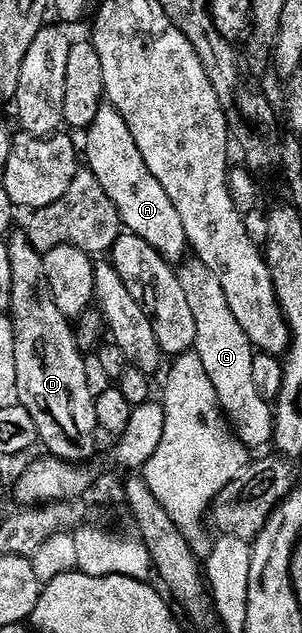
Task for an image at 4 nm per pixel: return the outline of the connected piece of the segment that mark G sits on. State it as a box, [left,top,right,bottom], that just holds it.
[177,261,274,449]

